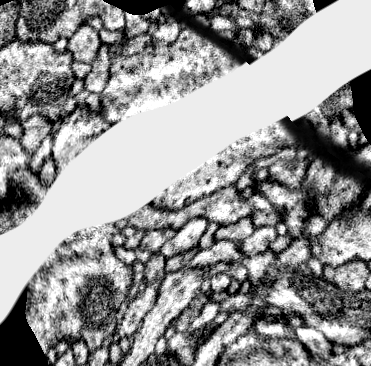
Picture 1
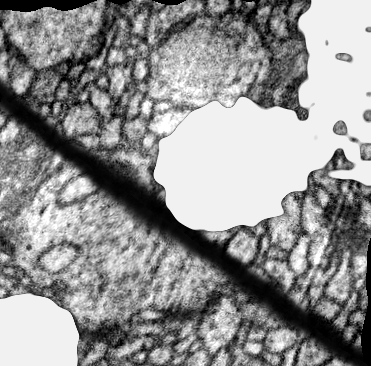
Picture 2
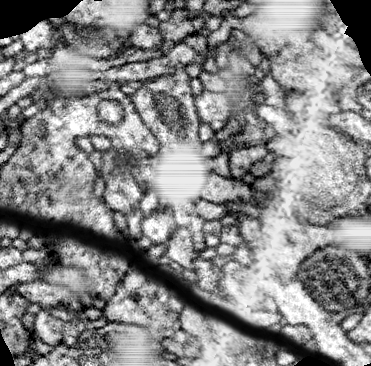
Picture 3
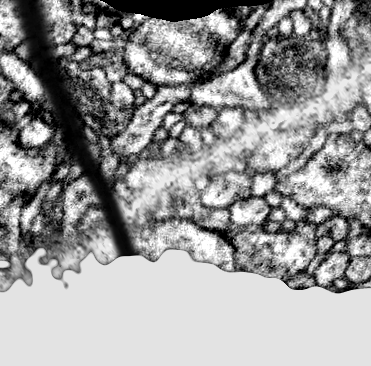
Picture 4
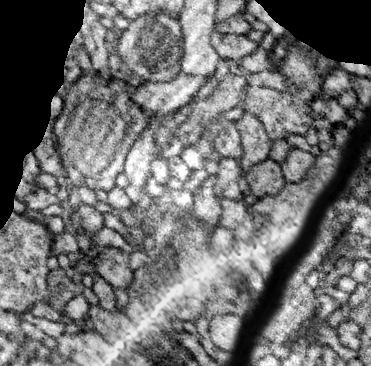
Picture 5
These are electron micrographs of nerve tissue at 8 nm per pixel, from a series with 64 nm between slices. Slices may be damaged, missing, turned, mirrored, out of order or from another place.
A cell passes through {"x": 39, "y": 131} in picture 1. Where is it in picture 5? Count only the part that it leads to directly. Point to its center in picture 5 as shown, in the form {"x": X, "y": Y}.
{"x": 368, "y": 90}

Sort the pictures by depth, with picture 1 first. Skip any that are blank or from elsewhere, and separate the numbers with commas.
1, 4, 3, 5, 2

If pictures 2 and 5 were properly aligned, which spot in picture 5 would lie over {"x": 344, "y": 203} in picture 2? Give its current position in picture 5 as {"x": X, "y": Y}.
{"x": 280, "y": 45}

